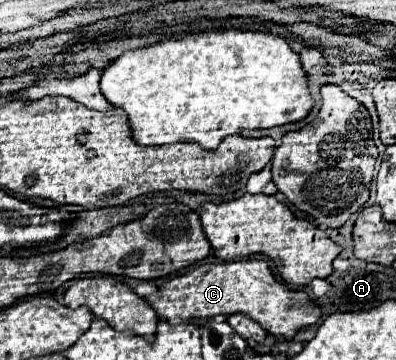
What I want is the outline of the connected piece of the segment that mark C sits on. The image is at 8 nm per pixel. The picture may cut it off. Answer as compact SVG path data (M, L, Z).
M263 259L201 263L181 275L165 279L157 293L147 297L147 303L151 303L157 315L171 325L179 325L193 317L229 317L233 313L245 313L261 323L265 331L283 339L293 339L297 329L313 325L321 317L317 305L313 305L313 309L309 307L309 295L281 285Z

